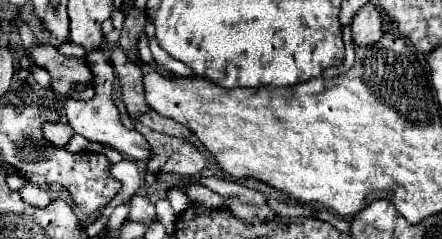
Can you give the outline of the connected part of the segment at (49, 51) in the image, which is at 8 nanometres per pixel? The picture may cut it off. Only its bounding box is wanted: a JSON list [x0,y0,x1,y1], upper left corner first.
[29,45,93,95]

